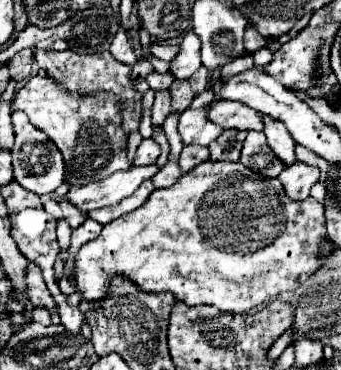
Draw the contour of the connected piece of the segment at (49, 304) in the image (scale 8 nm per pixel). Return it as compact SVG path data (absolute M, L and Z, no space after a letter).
M28 263L28 273L26 273L26 295L30 299L30 303L34 307L44 307L50 313L56 313L56 303L50 295L50 291L46 289L46 283L42 279L42 273L38 269L38 265Z

